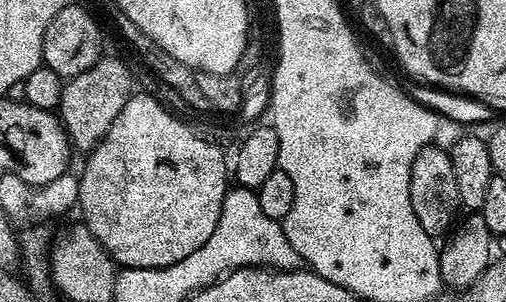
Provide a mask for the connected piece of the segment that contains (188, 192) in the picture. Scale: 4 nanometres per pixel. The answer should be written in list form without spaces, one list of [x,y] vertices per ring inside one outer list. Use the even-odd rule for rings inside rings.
[[[131,95],[124,110],[116,114],[116,122],[108,126],[108,134],[104,134],[102,141],[91,148],[85,157],[86,165],[83,166],[82,177],[78,180],[78,200],[76,196],[76,208],[82,211],[81,223],[99,240],[100,246],[111,256],[114,263],[122,268],[163,268],[172,266],[172,262],[180,262],[180,258],[188,258],[188,254],[200,250],[200,246],[208,242],[212,230],[216,230],[216,222],[220,222],[220,206],[228,191],[228,156],[222,152],[225,151],[219,145],[196,138],[190,124],[177,120],[160,101],[153,100],[150,96]]]

